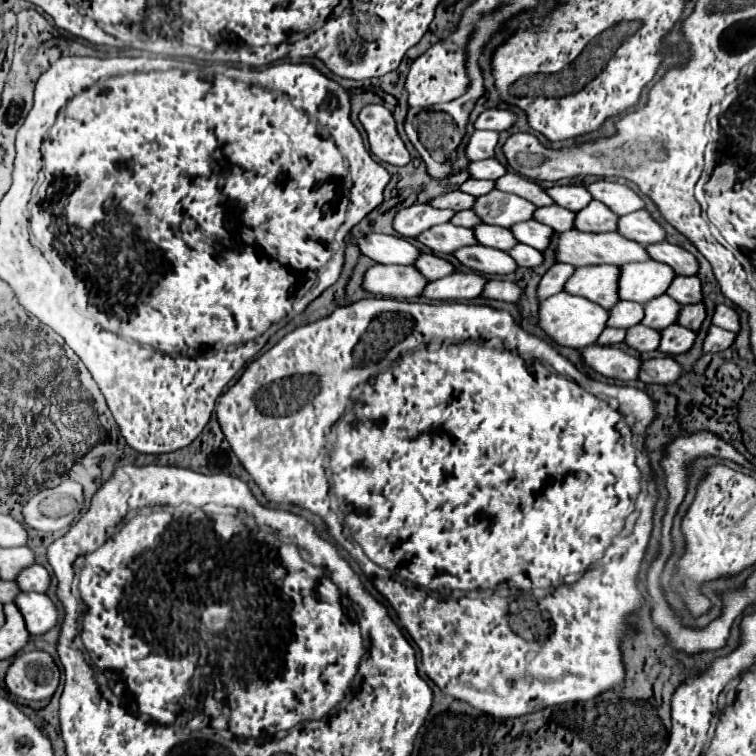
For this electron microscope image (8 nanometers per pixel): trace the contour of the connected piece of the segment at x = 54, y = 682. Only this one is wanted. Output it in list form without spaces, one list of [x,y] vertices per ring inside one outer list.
[[[46,651],[22,653],[6,673],[6,687],[28,701],[50,699],[60,685],[60,669]]]

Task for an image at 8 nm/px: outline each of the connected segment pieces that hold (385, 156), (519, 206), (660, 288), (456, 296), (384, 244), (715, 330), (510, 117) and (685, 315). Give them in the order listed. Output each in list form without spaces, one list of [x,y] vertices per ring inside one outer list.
[[[366,105],[360,111],[360,121],[368,133],[370,151],[374,157],[390,165],[408,165],[412,161],[410,151],[406,149],[404,141],[396,131],[396,119],[392,111],[388,111],[382,105]]]
[[[490,191],[488,195],[482,195],[476,201],[474,211],[488,225],[512,227],[516,223],[534,219],[536,205],[532,205],[526,199],[520,199],[516,195],[504,193],[504,191]]]
[[[644,261],[644,263],[626,263],[620,273],[618,293],[620,299],[648,303],[654,297],[660,297],[668,291],[668,283],[672,283],[676,273],[672,267],[660,261]]]
[[[476,271],[452,273],[444,279],[428,283],[422,295],[432,301],[468,301],[482,295],[484,283],[488,283],[488,277]]]
[[[368,233],[364,239],[358,241],[358,247],[362,255],[385,265],[414,265],[422,253],[420,247],[410,243],[408,239],[384,233]]]
[[[712,325],[708,331],[708,337],[704,341],[704,353],[720,353],[720,351],[728,349],[734,341],[736,341],[736,333]]]
[[[486,109],[474,123],[476,129],[508,131],[518,121],[518,115],[510,109]]]
[[[700,303],[700,305],[688,305],[688,307],[684,307],[682,313],[680,313],[678,323],[684,325],[684,327],[688,327],[688,329],[700,331],[704,319],[706,319],[706,307]]]

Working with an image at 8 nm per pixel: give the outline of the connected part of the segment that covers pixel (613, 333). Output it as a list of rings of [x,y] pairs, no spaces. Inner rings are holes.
[[[608,327],[606,331],[602,331],[598,343],[600,345],[618,345],[624,339],[626,339],[626,331],[624,329],[612,329],[612,327]]]

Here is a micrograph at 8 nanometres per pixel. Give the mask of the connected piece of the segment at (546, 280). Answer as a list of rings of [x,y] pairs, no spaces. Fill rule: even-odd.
[[[556,263],[540,281],[538,285],[538,297],[540,299],[548,299],[556,293],[560,293],[564,289],[564,283],[572,277],[572,271],[576,271],[576,267],[572,267],[570,263]]]

